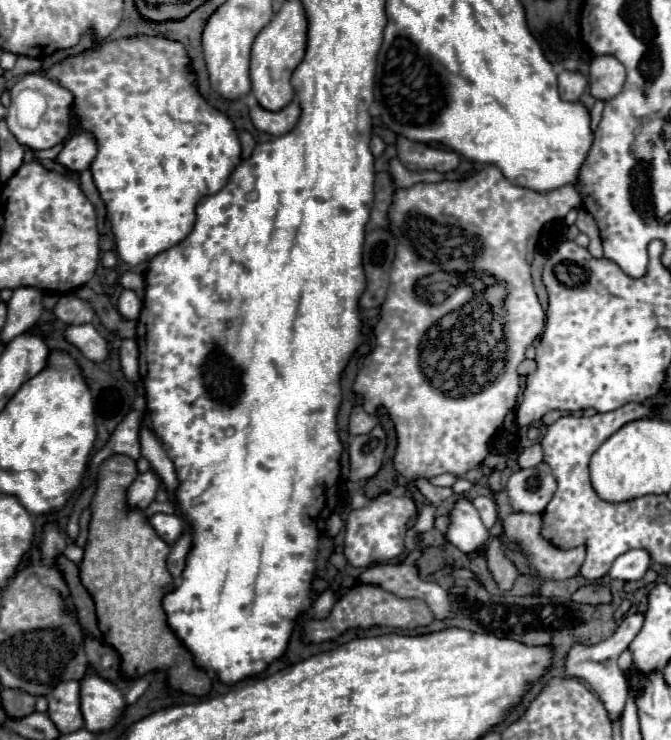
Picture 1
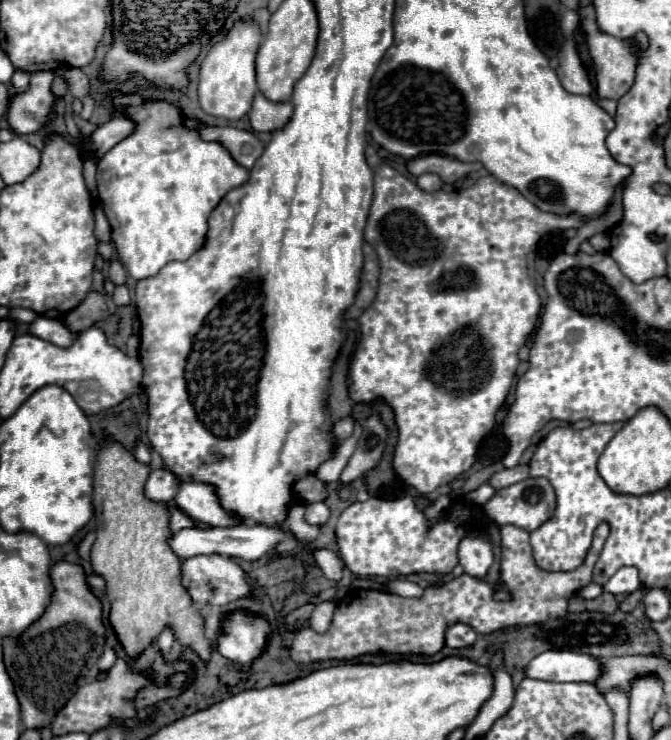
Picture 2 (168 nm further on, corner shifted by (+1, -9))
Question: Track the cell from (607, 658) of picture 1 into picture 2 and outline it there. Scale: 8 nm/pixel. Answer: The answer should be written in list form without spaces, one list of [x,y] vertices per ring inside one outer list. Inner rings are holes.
[[[545,651],[529,661],[525,675],[543,681],[591,681],[601,675],[595,657],[577,651]]]

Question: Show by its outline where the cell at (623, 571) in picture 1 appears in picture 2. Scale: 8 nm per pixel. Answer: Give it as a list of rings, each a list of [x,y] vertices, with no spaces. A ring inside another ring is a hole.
[[[621,567],[605,585],[605,591],[613,595],[629,595],[639,589],[639,571],[635,567]]]

